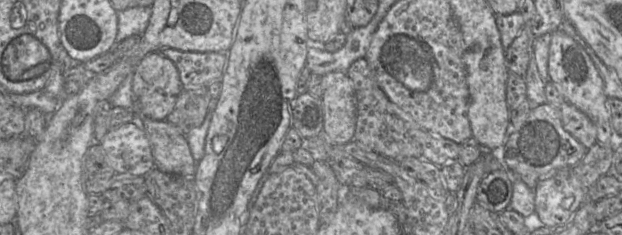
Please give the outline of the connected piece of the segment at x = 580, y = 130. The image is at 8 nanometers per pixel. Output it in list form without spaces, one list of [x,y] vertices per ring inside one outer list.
[[[569,102],[559,107],[563,128],[587,149],[597,143],[597,128],[583,112]]]

